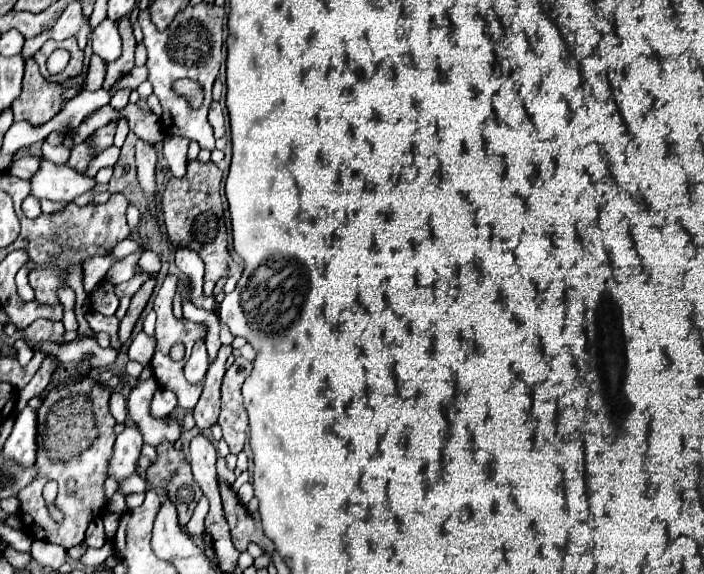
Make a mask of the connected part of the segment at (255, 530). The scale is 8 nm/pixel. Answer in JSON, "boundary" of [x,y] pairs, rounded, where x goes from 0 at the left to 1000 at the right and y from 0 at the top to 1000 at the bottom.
{"boundary":[[[331,857],[331,864],[328,861],[317,861],[317,882],[320,882],[322,895],[331,892],[328,937],[331,937],[331,948],[337,951],[339,962],[348,962],[351,948],[357,948],[357,944],[368,948],[376,962],[388,962],[385,941],[374,930],[371,909],[368,906],[359,909],[359,902],[354,899],[351,885],[339,875],[339,864],[334,857]]]}

